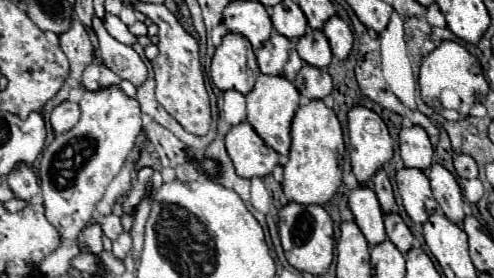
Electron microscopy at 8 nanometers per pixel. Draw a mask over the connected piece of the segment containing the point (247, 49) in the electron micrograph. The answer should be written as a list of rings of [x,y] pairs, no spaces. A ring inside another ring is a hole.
[[[227,32],[211,62],[211,78],[219,90],[239,90],[247,94],[259,76],[255,52],[243,34]]]

